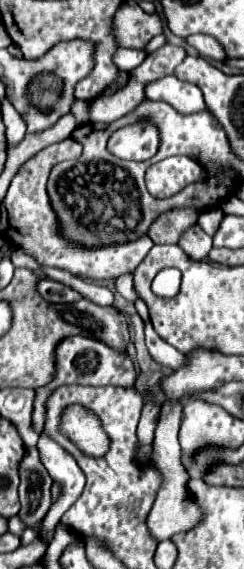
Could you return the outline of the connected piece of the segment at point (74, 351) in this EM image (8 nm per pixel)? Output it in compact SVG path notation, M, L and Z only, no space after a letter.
M68 336L62 340L56 350L54 350L54 360L56 360L56 376L52 382L46 386L36 388L36 398L34 398L34 412L32 412L32 422L34 430L40 434L42 424L44 424L44 402L50 396L52 388L58 388L62 384L80 384L80 386L118 386L118 388L134 388L136 372L134 364L128 356L108 348L106 344L84 338L84 336Z

